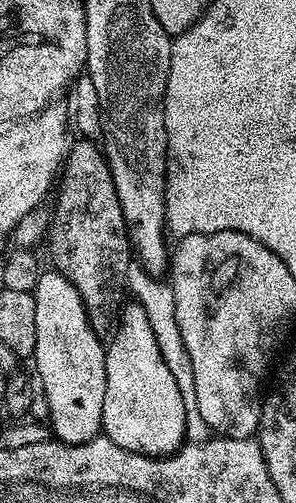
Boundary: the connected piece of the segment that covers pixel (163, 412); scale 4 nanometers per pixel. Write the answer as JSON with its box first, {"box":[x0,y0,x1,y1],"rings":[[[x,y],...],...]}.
{"box":[102,319,186,457],"rings":[[[142,319],[139,325],[134,321],[119,320],[112,336],[109,338],[108,344],[105,346],[106,362],[104,363],[104,415],[102,416],[102,433],[108,439],[112,439],[112,443],[116,443],[116,447],[124,447],[133,453],[143,453],[146,457],[169,457],[171,453],[182,448],[186,441],[186,412],[184,411],[184,399],[180,399],[180,387],[176,387],[176,379],[172,379],[172,371],[168,371],[168,363],[164,363],[164,359],[160,355],[160,347],[156,347],[156,335],[152,335],[152,327]]]}

